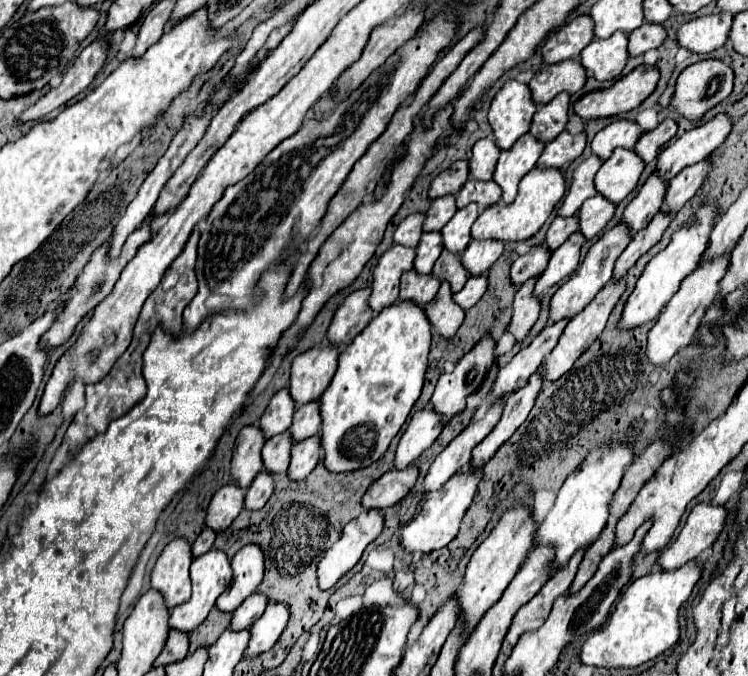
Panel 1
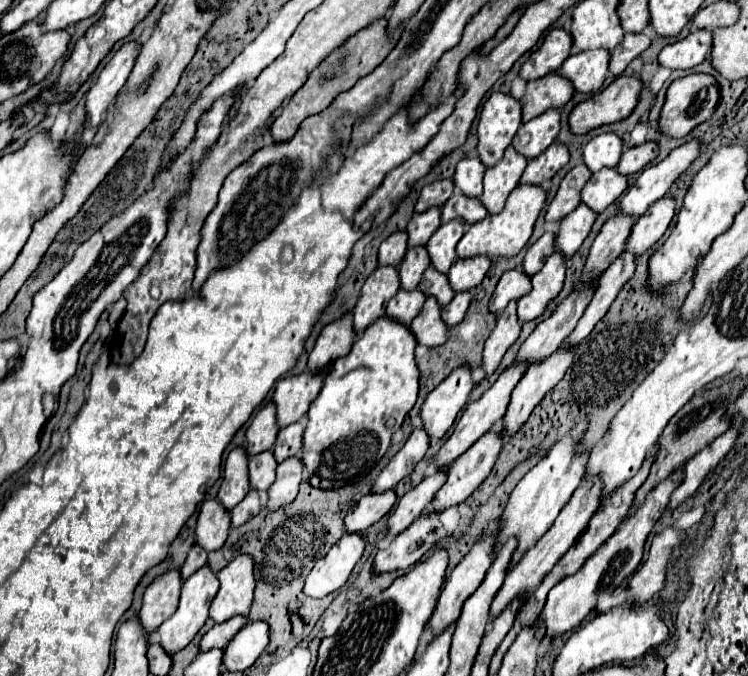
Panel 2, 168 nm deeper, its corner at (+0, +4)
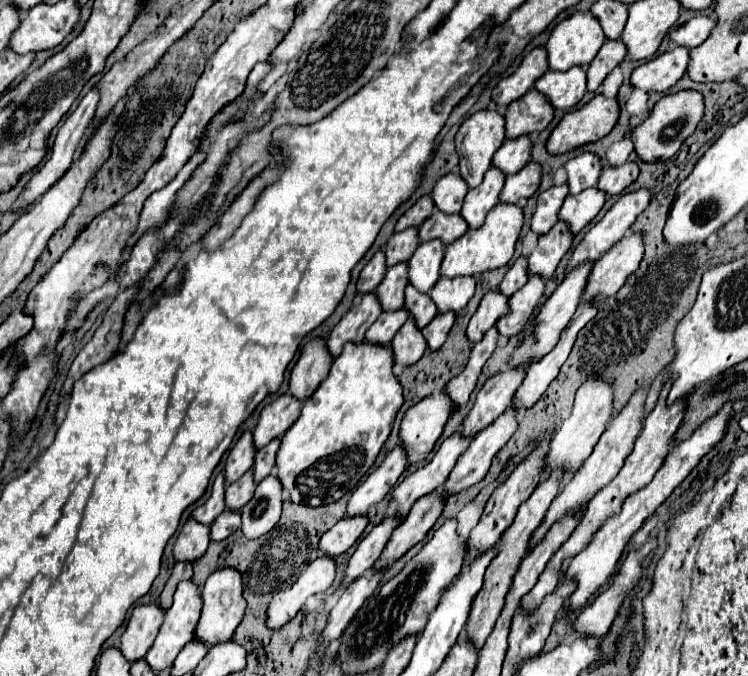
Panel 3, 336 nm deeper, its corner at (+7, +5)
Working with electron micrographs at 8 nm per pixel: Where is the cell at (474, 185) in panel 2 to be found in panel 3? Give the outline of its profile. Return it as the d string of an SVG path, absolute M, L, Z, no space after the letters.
M446 174L440 178L432 190L434 206L444 214L458 214L464 202L464 194L468 192L466 182L458 174Z

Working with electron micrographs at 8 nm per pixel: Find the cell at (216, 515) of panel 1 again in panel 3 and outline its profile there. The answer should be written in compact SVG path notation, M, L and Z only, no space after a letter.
M192 518L182 526L176 542L174 542L174 560L176 562L194 562L200 556L204 556L204 550L208 548L208 526L200 526L198 522L192 522Z

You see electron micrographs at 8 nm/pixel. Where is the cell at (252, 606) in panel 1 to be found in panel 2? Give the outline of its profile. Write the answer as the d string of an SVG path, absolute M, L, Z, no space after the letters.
M235 615L223 623L217 623L213 629L209 629L203 639L201 639L201 651L209 651L211 647L225 647L233 637L235 633L247 625L249 617L245 615Z

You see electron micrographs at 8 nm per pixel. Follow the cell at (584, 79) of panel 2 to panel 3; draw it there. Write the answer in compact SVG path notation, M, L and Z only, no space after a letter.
M584 68L566 70L564 74L548 70L534 88L552 104L552 108L570 110L586 94L586 72Z

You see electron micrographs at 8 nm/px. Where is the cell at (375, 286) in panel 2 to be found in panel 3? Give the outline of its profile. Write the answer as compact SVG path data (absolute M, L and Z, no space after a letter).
M366 294L362 296L360 302L356 302L350 312L334 326L334 330L328 336L328 352L332 354L332 358L336 358L346 342L354 342L354 344L362 344L364 342L364 334L368 330L368 326L372 326L372 322L382 314L380 304L376 302L374 294Z

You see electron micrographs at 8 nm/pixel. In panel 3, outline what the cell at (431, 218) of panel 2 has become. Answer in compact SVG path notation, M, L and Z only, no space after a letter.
M408 228L404 232L394 234L384 248L386 254L386 266L396 266L400 262L406 262L418 246L418 228Z

